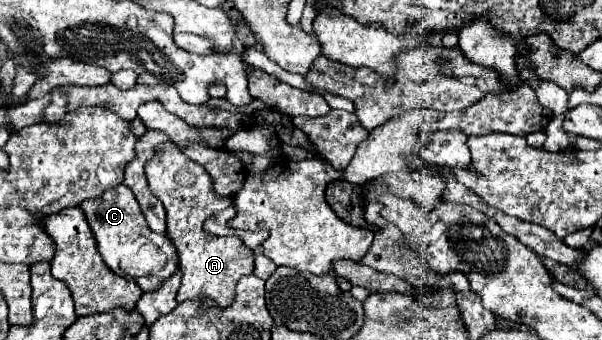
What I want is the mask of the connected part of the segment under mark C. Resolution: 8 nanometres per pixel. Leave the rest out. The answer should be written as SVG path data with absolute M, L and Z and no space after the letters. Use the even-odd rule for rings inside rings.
M117 185L113 189L107 189L97 199L83 201L81 209L85 211L89 227L97 239L99 253L111 271L127 279L137 279L143 291L157 289L159 283L175 273L175 267L179 265L177 249L173 247L169 237L157 235L147 227L141 207L131 189L127 189L125 185ZM141 279L145 279L147 283L141 283Z

